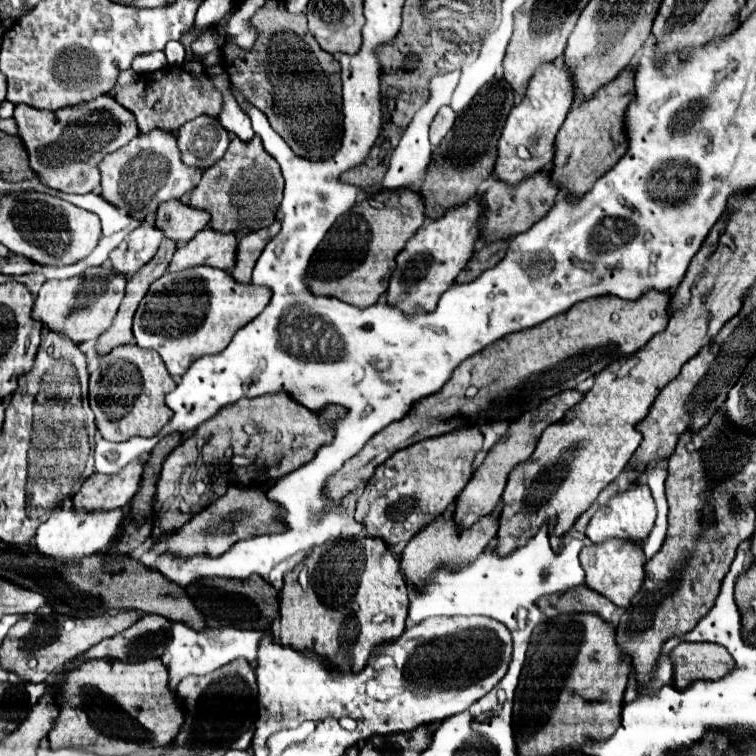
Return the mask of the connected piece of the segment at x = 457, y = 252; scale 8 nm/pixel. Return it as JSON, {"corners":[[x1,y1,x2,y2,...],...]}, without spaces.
{"corners":[[472,198,468,200,468,204,418,228,418,232,406,242,402,252,396,256,396,270,390,276,386,302,402,310,404,316,412,316,416,308,432,312,438,304,438,298,454,284,454,278,472,256,472,248,478,240,476,220,480,218,480,212,480,200]]}

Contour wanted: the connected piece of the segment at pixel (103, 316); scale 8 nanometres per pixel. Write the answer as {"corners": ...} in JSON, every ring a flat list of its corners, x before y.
{"corners":[[108,264,100,268,88,270,84,276,68,278,68,280,48,280,42,284,36,302,32,306,32,318,42,322,44,328,50,332,58,332,64,338,70,338,74,344,82,344,86,340,96,340,100,334,104,334,124,298,126,288,124,278,112,276,112,270]]}

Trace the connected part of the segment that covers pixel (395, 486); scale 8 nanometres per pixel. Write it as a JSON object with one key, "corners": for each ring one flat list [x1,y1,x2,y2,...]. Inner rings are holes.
{"corners":[[462,428,438,438,430,438,398,452,386,464,398,470,394,480,370,480,364,494,356,502,356,522,360,522,368,536,382,538,388,548,406,544,414,534,428,526,434,518,444,514,462,488,472,478,474,456,482,448,482,434,478,428]]}

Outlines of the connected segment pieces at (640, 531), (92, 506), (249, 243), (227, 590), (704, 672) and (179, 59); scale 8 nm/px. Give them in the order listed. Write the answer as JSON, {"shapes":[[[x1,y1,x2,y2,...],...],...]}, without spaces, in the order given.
{"shapes":[[[634,484,632,488,628,488,626,492,618,492,610,498,608,508,606,510,598,510,594,514,594,518,590,520,590,526,586,530,586,536,598,544,610,538,620,538,620,540,630,540,636,544,642,544,644,538,650,534,652,526,656,520,656,504,652,500,650,488,646,484]],[[138,460,136,464,122,468,116,476,102,476,94,472,72,498,74,508,86,512,102,512,128,506,140,486,142,470,144,462]],[[276,220,268,228,262,228,258,232,252,232,252,234,246,234,240,238,238,248,236,248,236,266,230,274,236,282,250,284,250,274,252,274,256,260,260,258,260,252,264,250,268,240,272,240,272,236,276,236,278,230,280,230,280,222]],[[250,576,248,580,200,580,186,588,188,596,212,620,246,630,270,630,278,616,278,592,266,584,260,576]],[[680,642,670,656,678,690,686,690,696,680,720,680,734,670,730,652,720,644]],[[168,42,164,54,166,54,168,64,182,64,184,58,186,58,186,50,180,42]]]}

